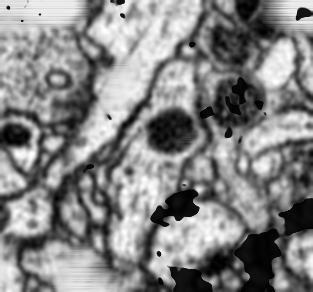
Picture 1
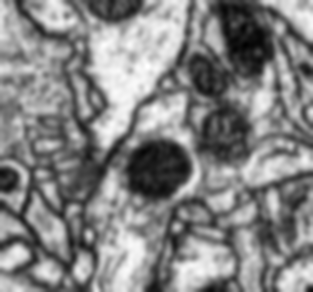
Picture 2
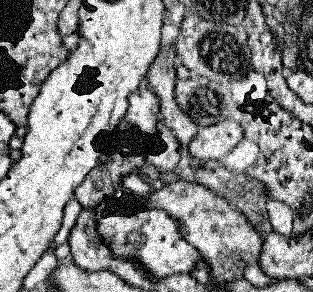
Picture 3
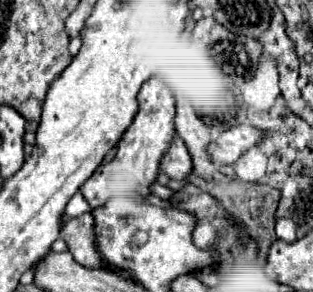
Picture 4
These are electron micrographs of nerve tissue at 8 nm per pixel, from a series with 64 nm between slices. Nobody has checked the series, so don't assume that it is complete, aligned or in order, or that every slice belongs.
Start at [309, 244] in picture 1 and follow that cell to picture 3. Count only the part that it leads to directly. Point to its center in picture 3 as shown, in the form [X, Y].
[282, 258]

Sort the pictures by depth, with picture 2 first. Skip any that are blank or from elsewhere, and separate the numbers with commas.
2, 1, 4, 3

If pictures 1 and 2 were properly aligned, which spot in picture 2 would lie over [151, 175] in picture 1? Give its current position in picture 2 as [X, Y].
[139, 212]

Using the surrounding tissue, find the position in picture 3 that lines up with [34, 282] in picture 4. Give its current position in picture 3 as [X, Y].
[36, 288]

